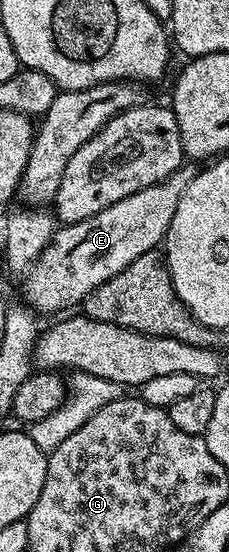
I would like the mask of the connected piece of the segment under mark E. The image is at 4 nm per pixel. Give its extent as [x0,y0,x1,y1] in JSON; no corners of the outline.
[21,162,198,313]

